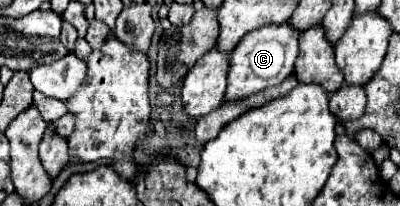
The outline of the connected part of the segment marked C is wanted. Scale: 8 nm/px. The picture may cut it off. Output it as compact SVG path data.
M285 23L285 27L261 27L259 31L251 31L241 39L241 43L231 53L229 71L227 71L227 89L225 101L241 101L257 91L283 83L285 77L293 73L293 65L299 53L297 47L297 31Z

